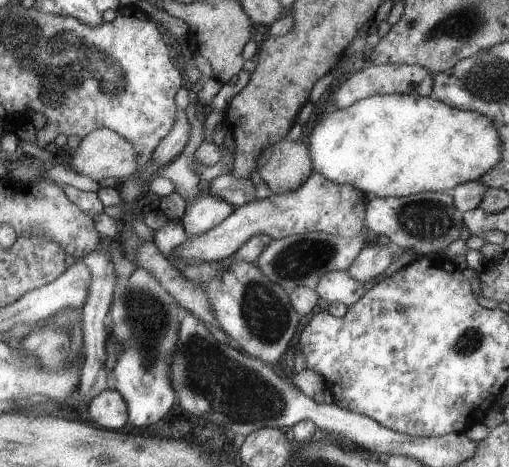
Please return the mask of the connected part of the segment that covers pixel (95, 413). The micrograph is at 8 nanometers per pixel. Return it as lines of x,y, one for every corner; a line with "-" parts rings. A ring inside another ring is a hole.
107,389
88,401
89,420
108,431
116,431
128,424
127,401
117,389

